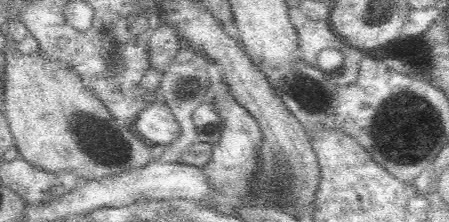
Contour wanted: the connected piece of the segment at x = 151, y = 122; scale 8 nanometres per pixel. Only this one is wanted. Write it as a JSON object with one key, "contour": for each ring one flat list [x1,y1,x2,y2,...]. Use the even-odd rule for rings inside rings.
{"contour":[[156,101,148,103,146,109,140,111,140,117,136,117,132,133,136,133,148,145,152,143,168,147,178,139,180,129,176,125,172,111,162,101]]}

